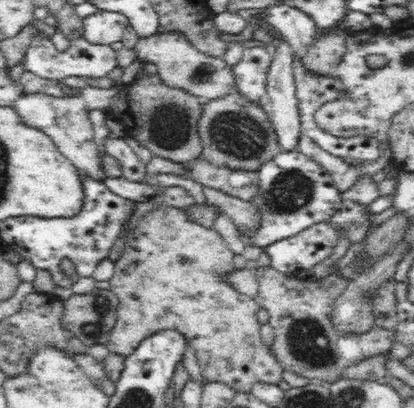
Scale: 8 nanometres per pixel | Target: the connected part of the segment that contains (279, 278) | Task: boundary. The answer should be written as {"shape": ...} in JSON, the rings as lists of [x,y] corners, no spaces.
{"shape":[[[255,266],[253,270],[259,283],[259,291],[254,300],[270,315],[268,323],[275,332],[271,349],[277,356],[275,359],[278,360],[279,367],[285,371],[328,385],[336,381],[343,369],[350,365],[388,352],[396,340],[393,332],[378,328],[375,324],[363,335],[337,331],[331,320],[333,303],[349,282],[340,273],[311,281],[280,273],[272,266]]]}

